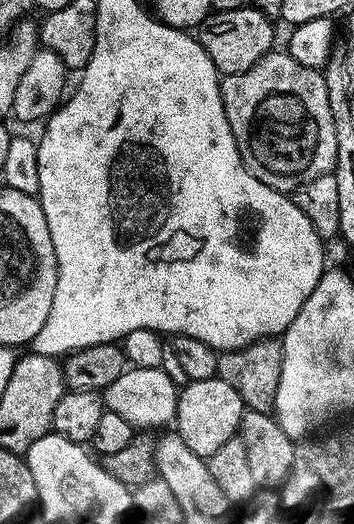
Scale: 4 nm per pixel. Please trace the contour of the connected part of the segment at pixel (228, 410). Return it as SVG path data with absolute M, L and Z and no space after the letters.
M213 378L193 380L179 389L179 402L174 421L175 431L194 450L205 458L212 456L218 446L226 446L241 431L246 415L246 405L238 390L230 382Z

